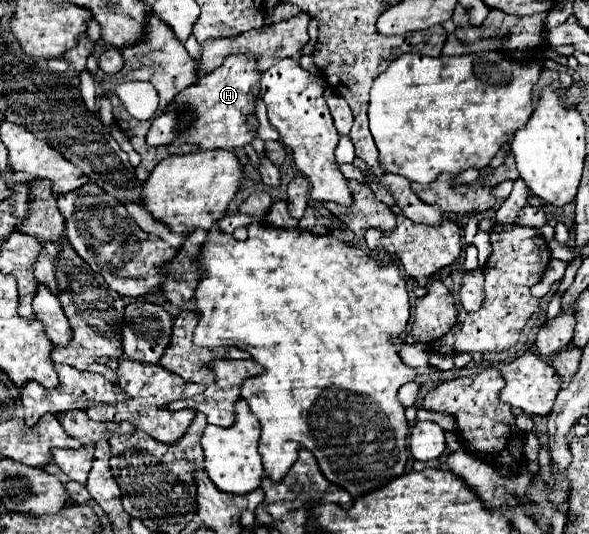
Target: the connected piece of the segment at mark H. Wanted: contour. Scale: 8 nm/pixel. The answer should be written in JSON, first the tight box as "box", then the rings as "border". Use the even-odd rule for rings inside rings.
{"box":[146,54,260,150],"border":[[[246,54],[230,56],[224,60],[224,64],[220,68],[202,76],[198,84],[182,90],[178,94],[176,102],[170,106],[170,110],[152,120],[146,142],[152,146],[160,146],[160,144],[166,146],[176,136],[182,134],[186,140],[200,146],[200,150],[242,148],[256,138],[256,130],[252,130],[248,126],[248,118],[256,114],[254,102],[258,98],[260,98],[260,72],[256,68],[256,58],[246,56]],[[182,108],[188,108],[190,116],[194,118],[192,126],[184,128],[184,130],[180,130],[180,126],[178,126],[178,116],[180,116]]]}

